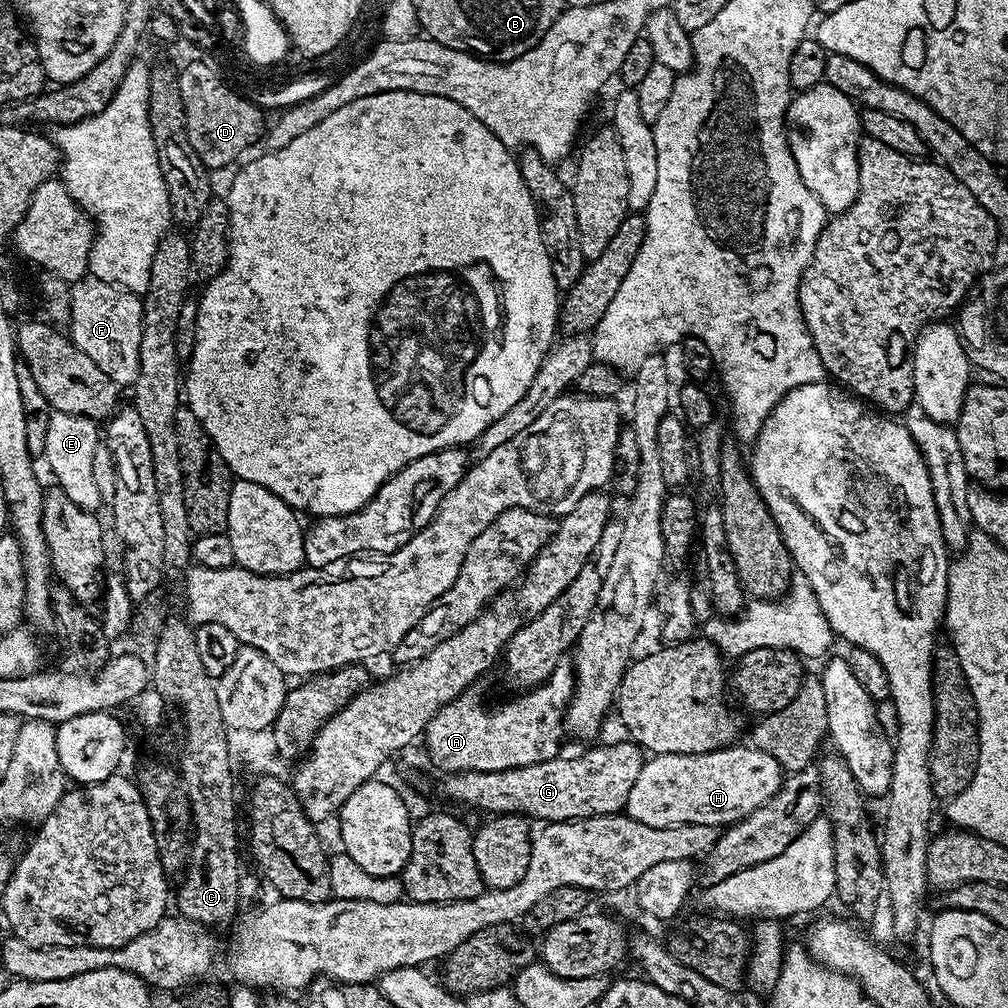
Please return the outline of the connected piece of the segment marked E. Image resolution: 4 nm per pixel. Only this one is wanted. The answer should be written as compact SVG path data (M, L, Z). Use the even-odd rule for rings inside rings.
M53 411L48 417L46 446L43 459L48 460L48 468L56 475L55 483L77 506L89 510L99 509L102 501L98 485L94 483L94 450L102 443L102 432L97 421L86 416L71 416L69 413Z

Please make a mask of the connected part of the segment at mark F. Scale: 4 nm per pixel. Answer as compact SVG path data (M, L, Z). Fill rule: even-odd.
M91 274L71 285L68 293L67 335L116 385L135 385L142 346L142 318L144 301L135 292L119 288L117 284L102 282Z

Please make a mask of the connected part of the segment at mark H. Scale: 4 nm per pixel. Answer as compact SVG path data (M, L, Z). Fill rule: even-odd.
M729 746L719 748L716 752L702 754L656 754L645 759L638 774L638 782L630 790L626 805L627 815L633 820L655 828L672 828L675 824L701 824L719 829L721 826L736 823L749 816L758 806L762 806L775 792L780 791L782 769L780 763L760 748L736 748Z

